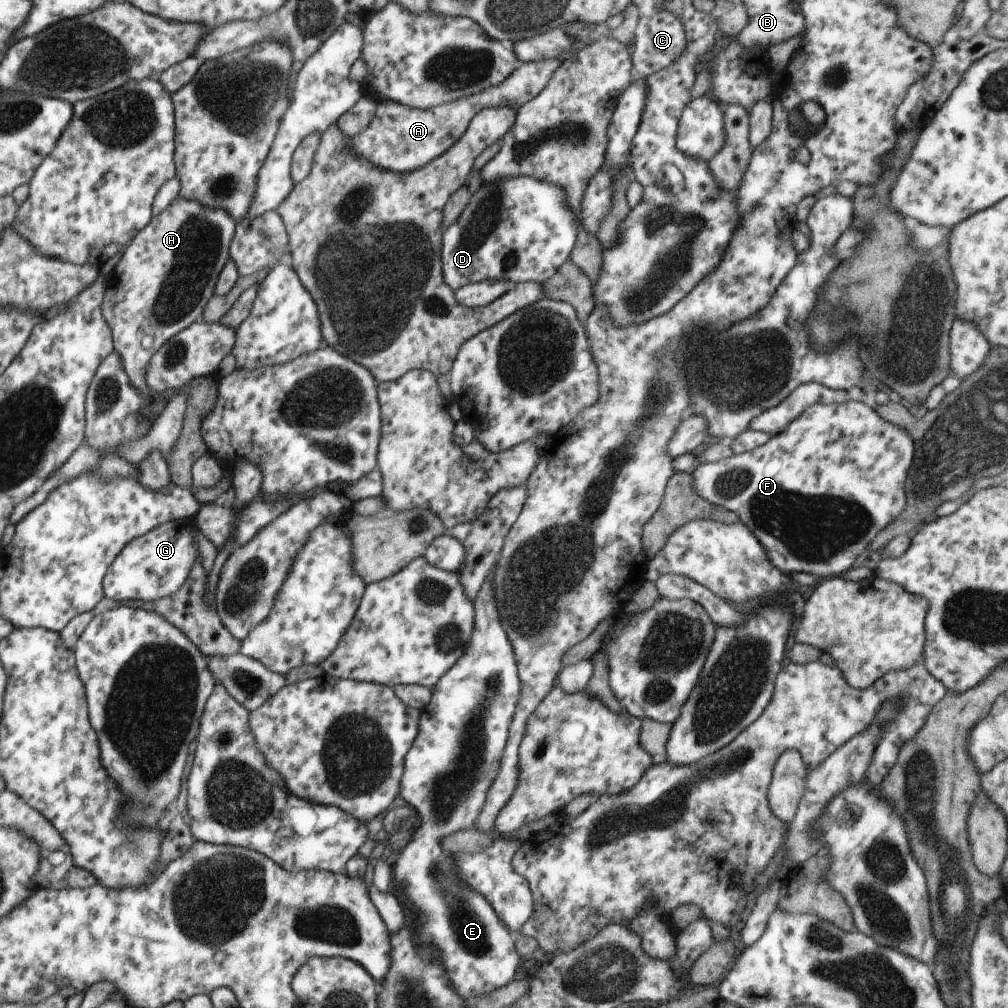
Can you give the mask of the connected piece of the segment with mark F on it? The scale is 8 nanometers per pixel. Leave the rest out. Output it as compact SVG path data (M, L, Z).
M861 401L834 404L816 403L803 410L777 435L771 435L770 440L762 446L750 452L735 454L718 462L700 463L690 474L693 476L693 489L712 504L720 505L738 516L739 521L746 525L760 541L768 560L778 570L790 574L797 572L812 573L819 577L822 576L823 580L828 579L830 576L838 577L843 572L857 566L862 557L867 554L869 545L878 536L878 533L903 514L907 503L905 482L914 457L915 442L909 431L884 420L873 408L868 407L865 403Z

